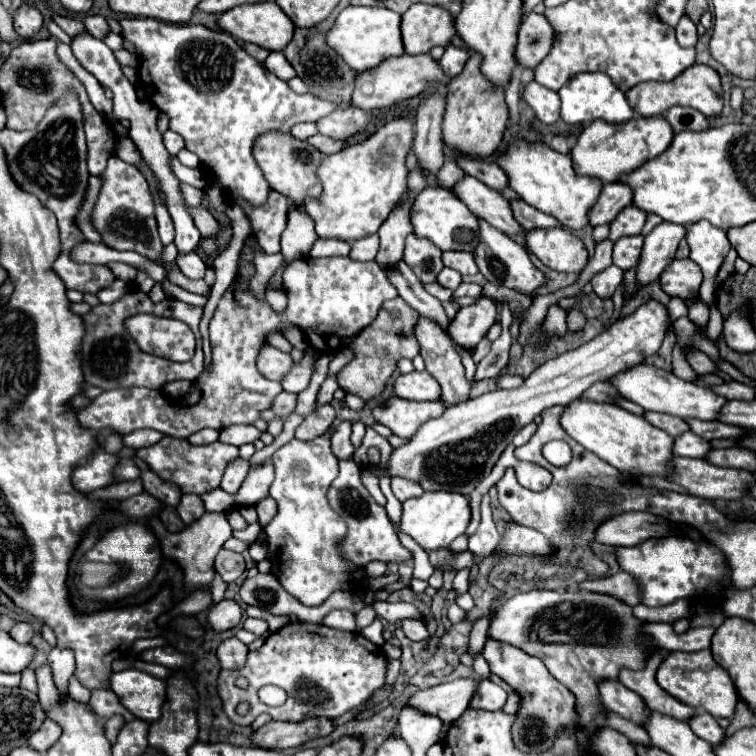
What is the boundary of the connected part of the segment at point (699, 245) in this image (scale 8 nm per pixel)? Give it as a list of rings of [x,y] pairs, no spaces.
[[[701,220],[687,228],[685,240],[691,248],[689,258],[703,272],[703,284],[699,290],[699,298],[707,306],[713,306],[715,304],[715,276],[723,264],[723,258],[731,250],[727,234],[721,228],[715,228],[713,224]]]

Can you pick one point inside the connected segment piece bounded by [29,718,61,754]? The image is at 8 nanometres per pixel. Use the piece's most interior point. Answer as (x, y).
(49, 734)

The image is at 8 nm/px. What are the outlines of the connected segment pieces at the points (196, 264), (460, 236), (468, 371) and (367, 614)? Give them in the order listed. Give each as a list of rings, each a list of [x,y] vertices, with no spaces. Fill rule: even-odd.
[[[189,252],[189,254],[179,254],[175,264],[181,268],[181,272],[187,276],[187,278],[203,278],[205,276],[205,262],[199,258],[197,252]]]
[[[427,186],[413,204],[411,210],[413,232],[421,238],[429,238],[441,250],[465,250],[473,252],[479,244],[479,218],[471,216],[471,210],[451,192],[437,186]]]
[[[453,342],[453,345],[455,346],[455,349],[457,350],[458,354],[461,357],[462,364],[465,368],[465,374],[467,380],[472,384],[473,383],[473,378],[474,374],[476,372],[476,364],[474,363],[472,359],[472,355],[468,353],[467,351],[463,350],[461,346],[459,346],[456,342]]]
[[[367,604],[367,606],[365,606],[365,608],[363,608],[363,610],[361,610],[361,612],[359,612],[355,618],[357,618],[359,632],[361,632],[365,626],[369,626],[369,624],[371,624],[371,622],[377,618],[377,614],[375,614],[375,610],[371,608],[371,604]]]

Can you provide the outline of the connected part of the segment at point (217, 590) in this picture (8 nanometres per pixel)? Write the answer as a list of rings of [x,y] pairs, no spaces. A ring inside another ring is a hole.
[[[216,571],[215,576],[213,578],[212,586],[212,599],[214,604],[216,604],[217,602],[220,602],[223,599],[224,593],[228,585],[223,581],[220,574]]]

